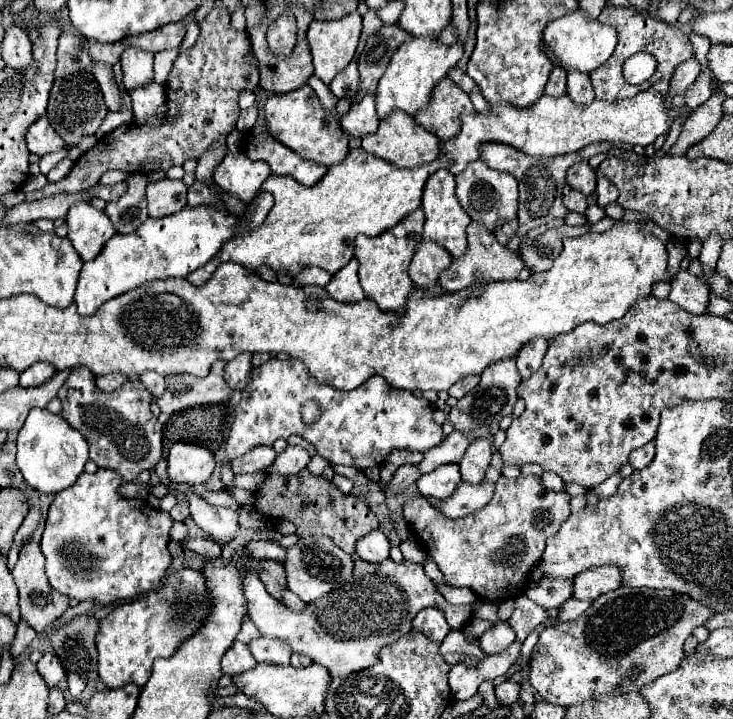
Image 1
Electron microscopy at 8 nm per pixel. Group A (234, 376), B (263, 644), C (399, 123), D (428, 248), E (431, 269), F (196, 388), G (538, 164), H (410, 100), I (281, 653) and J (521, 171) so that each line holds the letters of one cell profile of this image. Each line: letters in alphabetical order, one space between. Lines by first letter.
A
B I
C
D E
F
G J
H

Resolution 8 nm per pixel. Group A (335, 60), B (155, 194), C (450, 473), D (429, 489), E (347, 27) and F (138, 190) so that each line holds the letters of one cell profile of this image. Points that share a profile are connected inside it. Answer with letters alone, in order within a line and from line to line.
A E
B
C D
F

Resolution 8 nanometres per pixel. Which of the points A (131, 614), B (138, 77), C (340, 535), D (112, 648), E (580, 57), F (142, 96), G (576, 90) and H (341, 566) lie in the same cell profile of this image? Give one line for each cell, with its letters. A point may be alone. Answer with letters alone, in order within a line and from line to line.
A D
B
C
E
F
G
H

